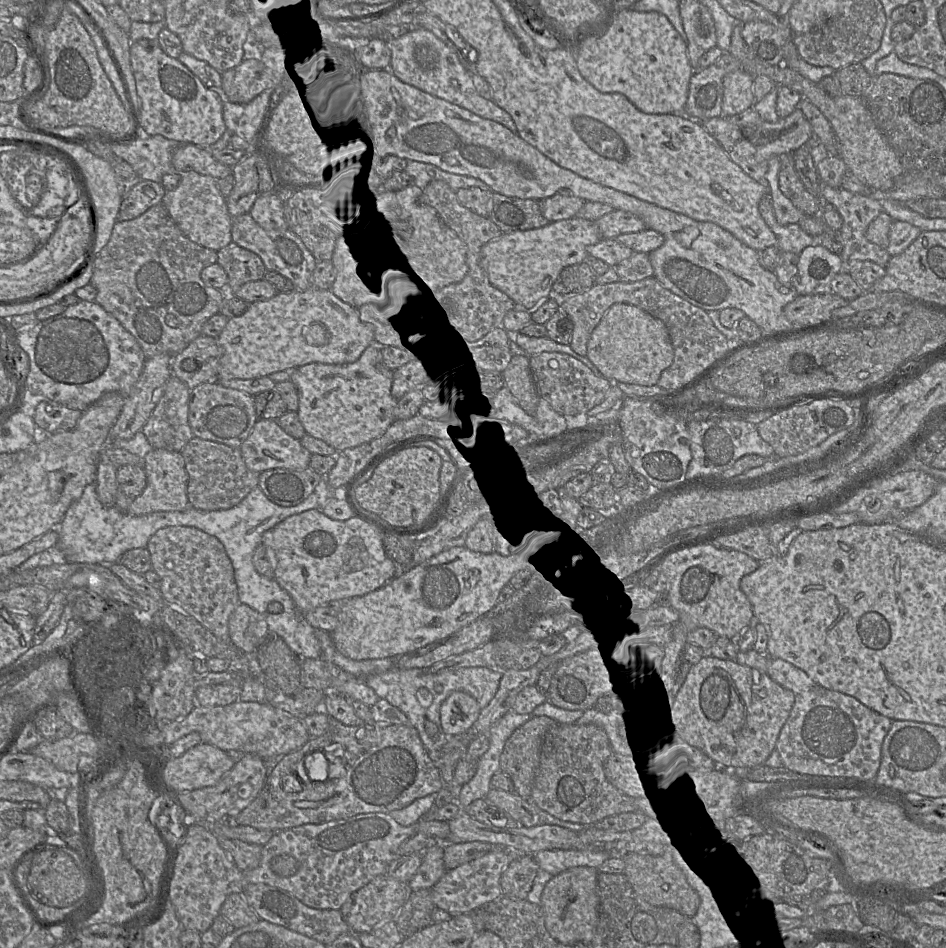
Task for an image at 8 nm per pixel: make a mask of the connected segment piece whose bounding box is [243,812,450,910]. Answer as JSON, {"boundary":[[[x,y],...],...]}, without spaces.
{"boundary":[[[389,812],[362,813],[346,819],[320,824],[308,823],[276,832],[263,845],[260,864],[255,869],[243,871],[246,883],[267,884],[285,890],[305,905],[316,909],[339,910],[352,893],[374,878],[386,875],[390,863],[398,858],[400,845],[414,834],[422,832],[440,843],[449,843],[449,821],[433,817],[420,818],[411,826],[400,825]]]}

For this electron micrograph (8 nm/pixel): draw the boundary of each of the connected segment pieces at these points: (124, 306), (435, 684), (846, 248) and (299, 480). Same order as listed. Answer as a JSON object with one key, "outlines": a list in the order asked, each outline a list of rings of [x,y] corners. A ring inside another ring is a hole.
{"outlines":[[[[159,203],[149,208],[141,216],[132,219],[121,221],[118,220],[113,228],[111,238],[107,245],[98,253],[94,261],[94,271],[91,279],[91,284],[97,289],[95,301],[100,304],[107,312],[113,315],[119,322],[135,337],[141,346],[146,359],[152,358],[161,353],[176,355],[187,347],[187,345],[202,334],[203,324],[214,314],[219,313],[221,304],[226,298],[227,290],[221,290],[207,285],[202,277],[202,270],[218,260],[218,251],[204,247],[190,240],[185,233],[178,227],[170,216],[168,210],[163,203]]],[[[474,666],[430,673],[421,668],[393,668],[381,674],[368,676],[365,681],[375,690],[379,699],[386,699],[408,713],[419,729],[421,740],[429,755],[439,767],[439,749],[449,736],[440,718],[441,706],[445,699],[454,691],[468,691],[478,699],[483,709],[496,696],[507,670],[504,667]]],[[[821,180],[820,192],[825,200],[836,208],[843,220],[843,225],[839,233],[843,243],[843,250],[840,257],[844,262],[844,270],[848,270],[850,263],[857,261],[871,261],[885,268],[892,256],[886,249],[869,242],[866,238],[868,226],[883,212],[881,202],[871,196],[853,193],[842,187],[831,187]]],[[[273,468],[259,474],[259,487],[264,495],[280,506],[295,506],[313,493],[322,476],[314,469]]]]}

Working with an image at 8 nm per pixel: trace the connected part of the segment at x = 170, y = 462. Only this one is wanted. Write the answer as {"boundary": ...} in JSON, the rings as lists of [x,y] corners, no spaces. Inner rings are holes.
{"boundary":[[[153,448],[144,458],[146,487],[134,498],[129,514],[140,516],[160,511],[184,511],[191,507],[187,497],[188,474],[181,452]]]}

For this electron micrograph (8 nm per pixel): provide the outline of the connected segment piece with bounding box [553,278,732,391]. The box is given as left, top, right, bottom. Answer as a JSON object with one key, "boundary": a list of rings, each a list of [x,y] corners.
{"boundary":[[[650,278],[633,284],[615,282],[612,285],[594,286],[574,297],[557,301],[553,317],[562,319],[568,327],[568,342],[563,345],[563,351],[582,361],[587,336],[600,317],[614,305],[635,307],[666,327],[673,348],[673,362],[661,373],[656,385],[667,391],[682,387],[732,349],[728,347],[726,338],[713,327],[707,312],[688,304]]]}

